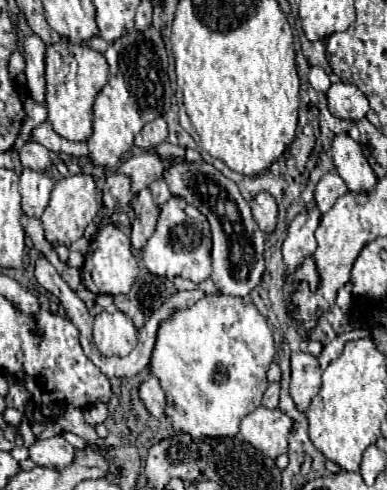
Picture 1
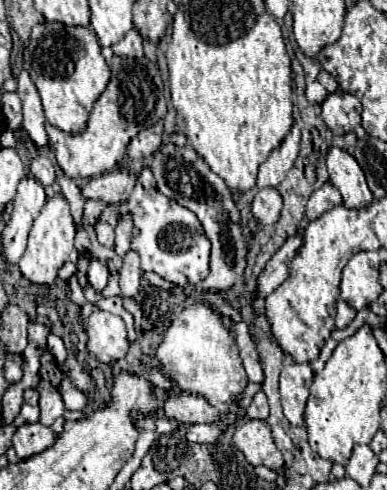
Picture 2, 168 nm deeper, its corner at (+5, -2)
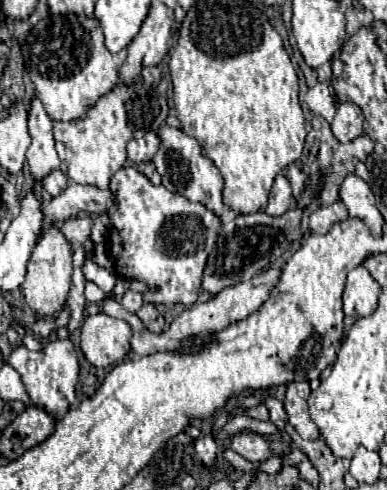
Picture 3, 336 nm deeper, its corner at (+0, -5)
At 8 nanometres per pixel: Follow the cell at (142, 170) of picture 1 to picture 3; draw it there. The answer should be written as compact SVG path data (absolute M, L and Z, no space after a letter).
M71 184L57 198L47 200L47 204L43 206L43 230L51 228L55 222L73 218L79 212L103 214L111 206L113 206L113 194L109 190Z

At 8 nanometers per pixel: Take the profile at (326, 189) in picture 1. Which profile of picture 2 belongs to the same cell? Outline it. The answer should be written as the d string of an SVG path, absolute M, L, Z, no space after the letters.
M324 183L318 191L314 191L306 203L306 217L308 219L316 219L320 217L324 211L332 209L334 205L342 203L342 195L340 191L332 185L332 183Z

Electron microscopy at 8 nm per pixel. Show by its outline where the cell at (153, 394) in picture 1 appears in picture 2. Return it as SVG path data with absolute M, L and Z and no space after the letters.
M170 391L162 401L162 415L176 423L188 425L188 423L212 423L220 413L198 395Z

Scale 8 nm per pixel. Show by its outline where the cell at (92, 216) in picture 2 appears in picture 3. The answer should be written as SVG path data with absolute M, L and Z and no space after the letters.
M87 216L87 218L69 218L61 224L61 232L63 232L63 236L67 238L67 242L71 244L73 250L83 246L83 242L91 236L91 228L93 228L91 216Z

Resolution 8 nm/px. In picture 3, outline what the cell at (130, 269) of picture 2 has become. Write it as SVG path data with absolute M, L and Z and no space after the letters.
M127 290L125 296L121 298L121 306L123 306L127 312L135 314L135 312L143 306L143 298L141 298L139 292L131 292L131 290Z

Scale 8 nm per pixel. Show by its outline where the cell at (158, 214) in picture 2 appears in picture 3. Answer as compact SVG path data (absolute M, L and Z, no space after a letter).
M123 166L113 176L109 190L117 206L111 222L121 240L121 250L113 252L115 272L121 278L143 282L149 288L143 300L149 304L195 304L207 256L221 228L219 216L199 202L169 192L163 184L153 186L145 174L131 166Z

